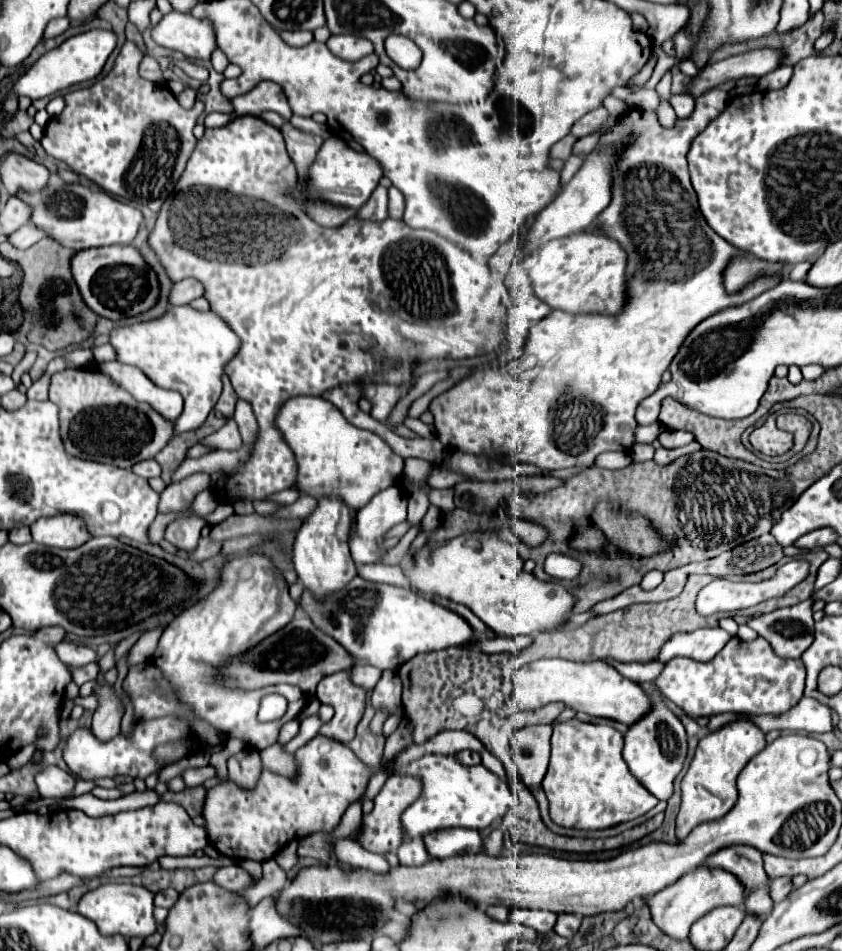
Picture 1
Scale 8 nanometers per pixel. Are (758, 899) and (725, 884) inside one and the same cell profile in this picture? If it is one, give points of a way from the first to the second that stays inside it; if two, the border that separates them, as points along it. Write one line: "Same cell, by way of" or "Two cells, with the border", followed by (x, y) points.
Two cells, with the border (705, 864), (709, 868), (720, 868), (727, 871), (740, 880), (740, 883), (747, 890), (747, 899), (743, 907)

